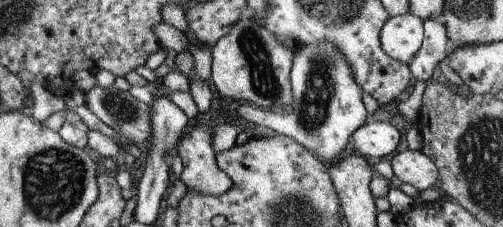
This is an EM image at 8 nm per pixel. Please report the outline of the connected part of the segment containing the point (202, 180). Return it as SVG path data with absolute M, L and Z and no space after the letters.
M205 125L195 126L189 134L183 135L179 139L175 148L178 149L182 165L181 171L177 176L178 180L184 184L188 191L217 197L226 192L231 182L215 164L215 152L209 144L211 130L214 127L214 125L212 127Z

